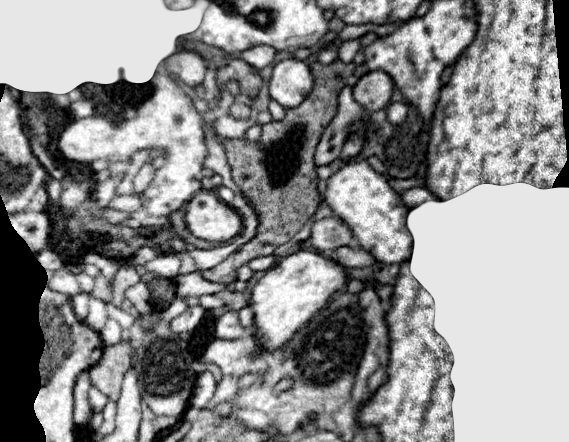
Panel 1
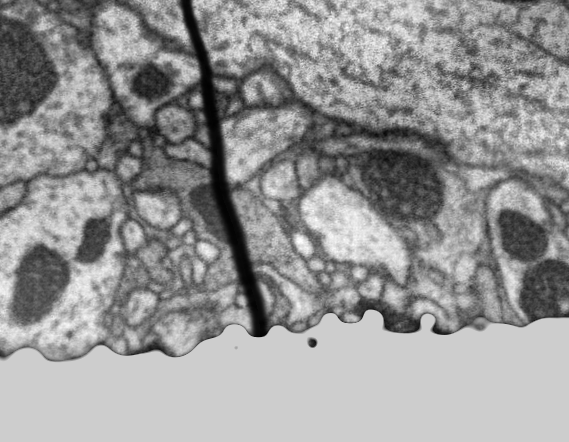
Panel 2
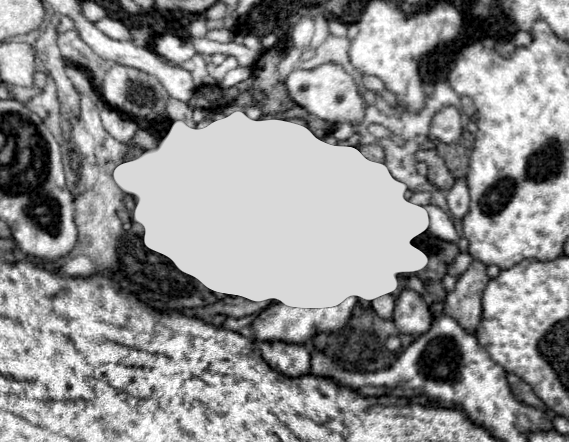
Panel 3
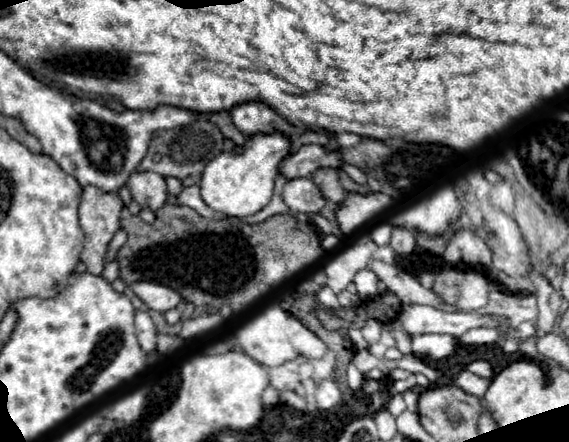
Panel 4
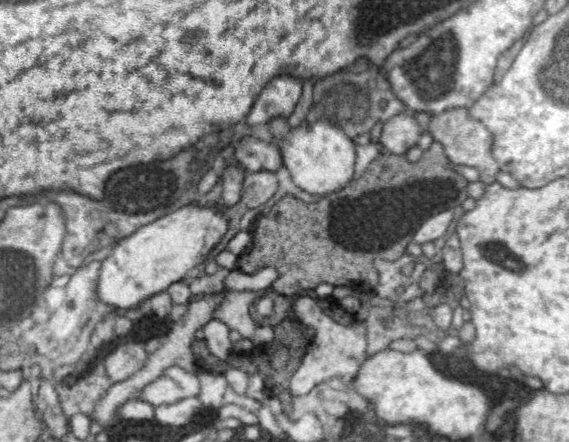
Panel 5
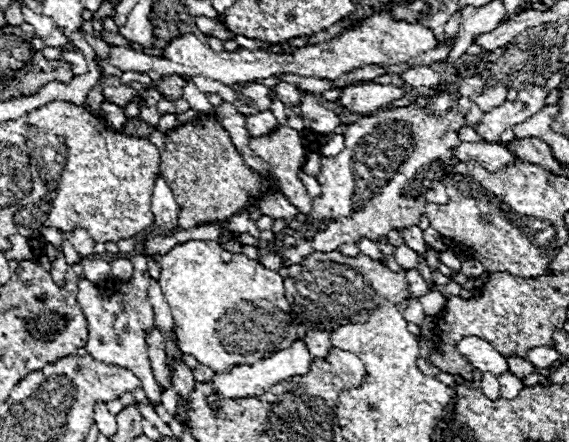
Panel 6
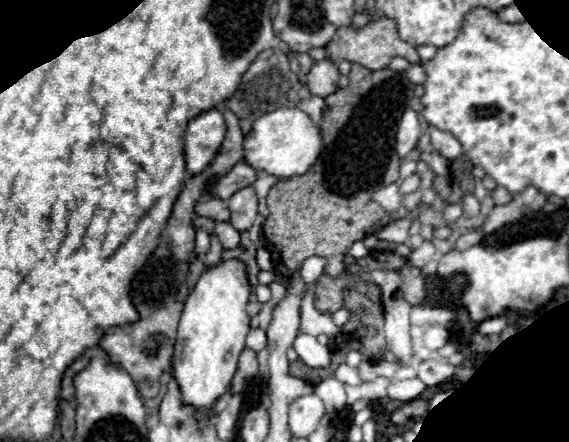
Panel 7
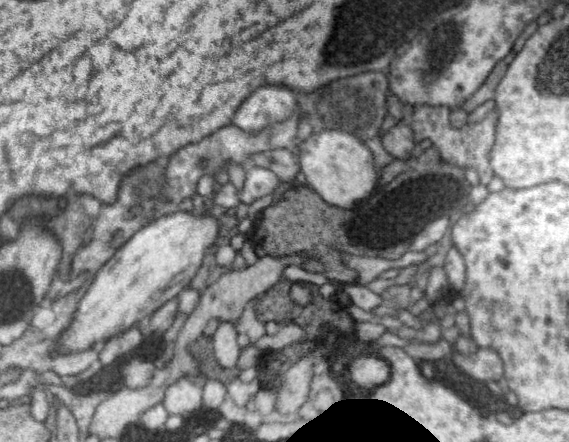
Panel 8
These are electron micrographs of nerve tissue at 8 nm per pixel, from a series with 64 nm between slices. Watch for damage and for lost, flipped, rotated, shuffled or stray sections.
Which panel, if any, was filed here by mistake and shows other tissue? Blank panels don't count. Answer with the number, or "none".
6

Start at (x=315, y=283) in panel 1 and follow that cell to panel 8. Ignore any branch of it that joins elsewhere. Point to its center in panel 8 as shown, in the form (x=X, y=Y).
(x=159, y=261)

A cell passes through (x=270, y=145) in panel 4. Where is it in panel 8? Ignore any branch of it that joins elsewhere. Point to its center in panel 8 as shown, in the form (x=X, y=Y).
(x=339, y=168)

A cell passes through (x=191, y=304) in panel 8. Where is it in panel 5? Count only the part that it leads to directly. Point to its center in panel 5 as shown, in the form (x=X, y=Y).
(x=179, y=293)

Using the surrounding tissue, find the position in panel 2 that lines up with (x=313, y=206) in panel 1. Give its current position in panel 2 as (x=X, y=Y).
(x=243, y=194)

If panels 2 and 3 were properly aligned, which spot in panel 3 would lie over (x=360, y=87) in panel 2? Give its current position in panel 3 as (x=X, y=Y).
(x=194, y=358)

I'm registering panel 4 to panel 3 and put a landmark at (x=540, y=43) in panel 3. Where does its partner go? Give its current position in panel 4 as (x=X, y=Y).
(x=73, y=441)

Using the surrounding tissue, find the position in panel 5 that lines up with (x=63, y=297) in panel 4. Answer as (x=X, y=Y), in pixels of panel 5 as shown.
(x=523, y=190)

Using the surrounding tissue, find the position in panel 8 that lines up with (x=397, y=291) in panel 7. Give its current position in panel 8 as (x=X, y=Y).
(x=327, y=341)

